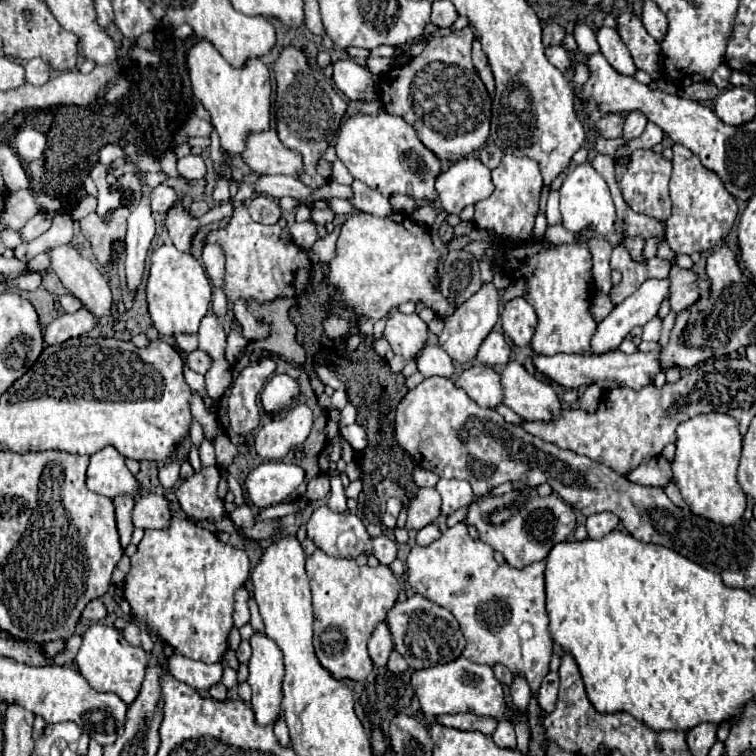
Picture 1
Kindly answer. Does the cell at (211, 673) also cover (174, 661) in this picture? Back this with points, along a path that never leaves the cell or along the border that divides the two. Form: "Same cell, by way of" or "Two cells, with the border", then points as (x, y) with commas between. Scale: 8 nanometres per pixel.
Same cell, by way of (211, 672)

